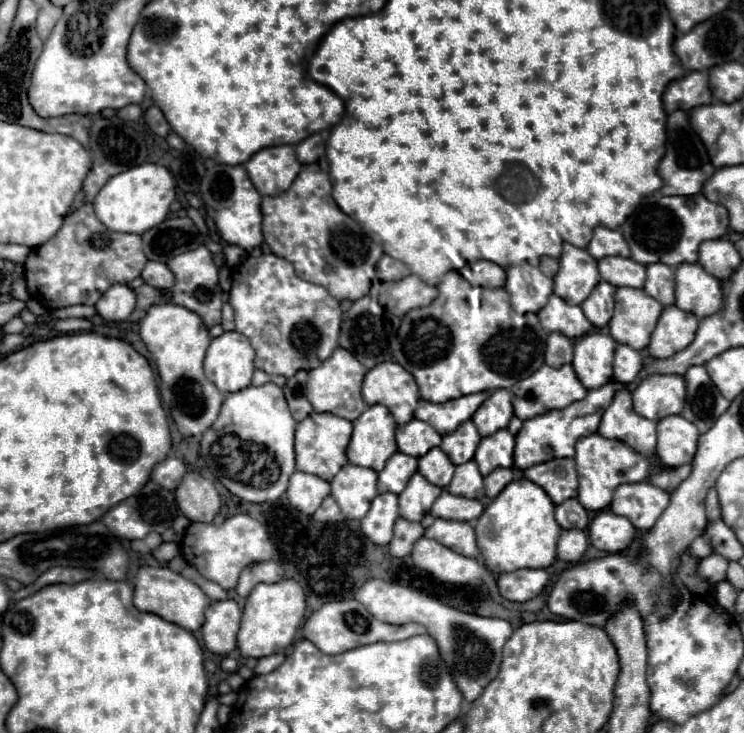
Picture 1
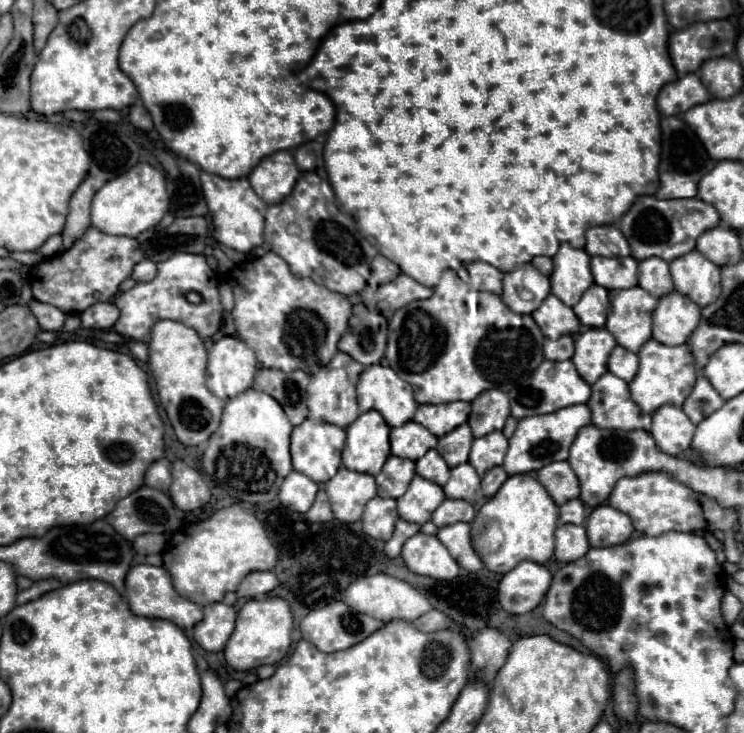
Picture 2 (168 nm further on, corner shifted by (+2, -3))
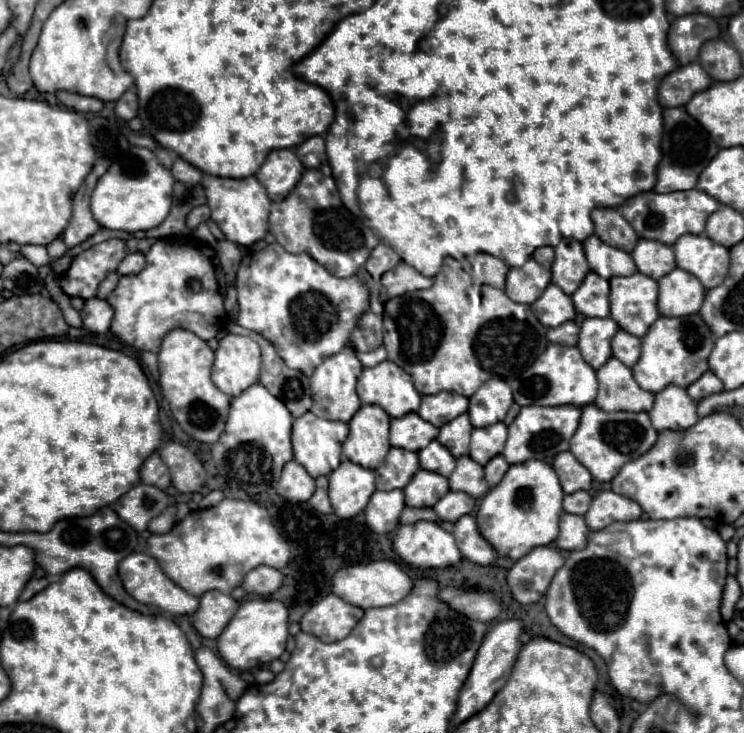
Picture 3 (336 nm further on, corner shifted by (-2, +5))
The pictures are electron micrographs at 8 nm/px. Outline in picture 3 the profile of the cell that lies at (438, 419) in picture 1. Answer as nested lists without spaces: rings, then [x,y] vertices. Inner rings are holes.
[[[439,392],[433,396],[423,396],[417,414],[439,428],[451,422],[453,418],[457,418],[459,414],[465,414],[467,408],[469,408],[469,400],[465,396],[453,392]]]

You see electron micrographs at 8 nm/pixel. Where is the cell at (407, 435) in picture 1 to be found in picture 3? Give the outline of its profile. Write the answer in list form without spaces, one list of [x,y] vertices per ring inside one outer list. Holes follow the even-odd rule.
[[[405,414],[401,418],[393,418],[393,430],[391,430],[391,446],[405,448],[419,452],[423,450],[431,440],[437,438],[439,428],[425,422],[417,414]]]

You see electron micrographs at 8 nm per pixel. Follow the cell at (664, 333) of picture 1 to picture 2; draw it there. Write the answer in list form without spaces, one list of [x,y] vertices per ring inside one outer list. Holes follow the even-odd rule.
[[[673,290],[659,298],[653,312],[653,338],[667,346],[683,344],[697,328],[701,308],[685,294]]]

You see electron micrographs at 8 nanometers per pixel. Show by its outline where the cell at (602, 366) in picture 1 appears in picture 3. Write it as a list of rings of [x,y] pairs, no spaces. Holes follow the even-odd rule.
[[[585,318],[579,332],[579,344],[585,362],[599,370],[611,358],[611,340],[619,326],[613,318]]]

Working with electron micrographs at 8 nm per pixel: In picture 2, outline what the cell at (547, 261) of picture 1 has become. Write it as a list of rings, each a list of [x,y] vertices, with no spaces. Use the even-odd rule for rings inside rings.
[[[537,256],[531,260],[531,264],[545,276],[549,276],[553,272],[553,260],[549,256]]]

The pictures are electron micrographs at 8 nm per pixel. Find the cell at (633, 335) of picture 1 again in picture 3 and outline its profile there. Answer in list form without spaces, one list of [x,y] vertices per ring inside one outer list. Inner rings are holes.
[[[635,272],[627,278],[611,278],[611,318],[625,332],[643,338],[649,326],[659,318],[657,282]]]

